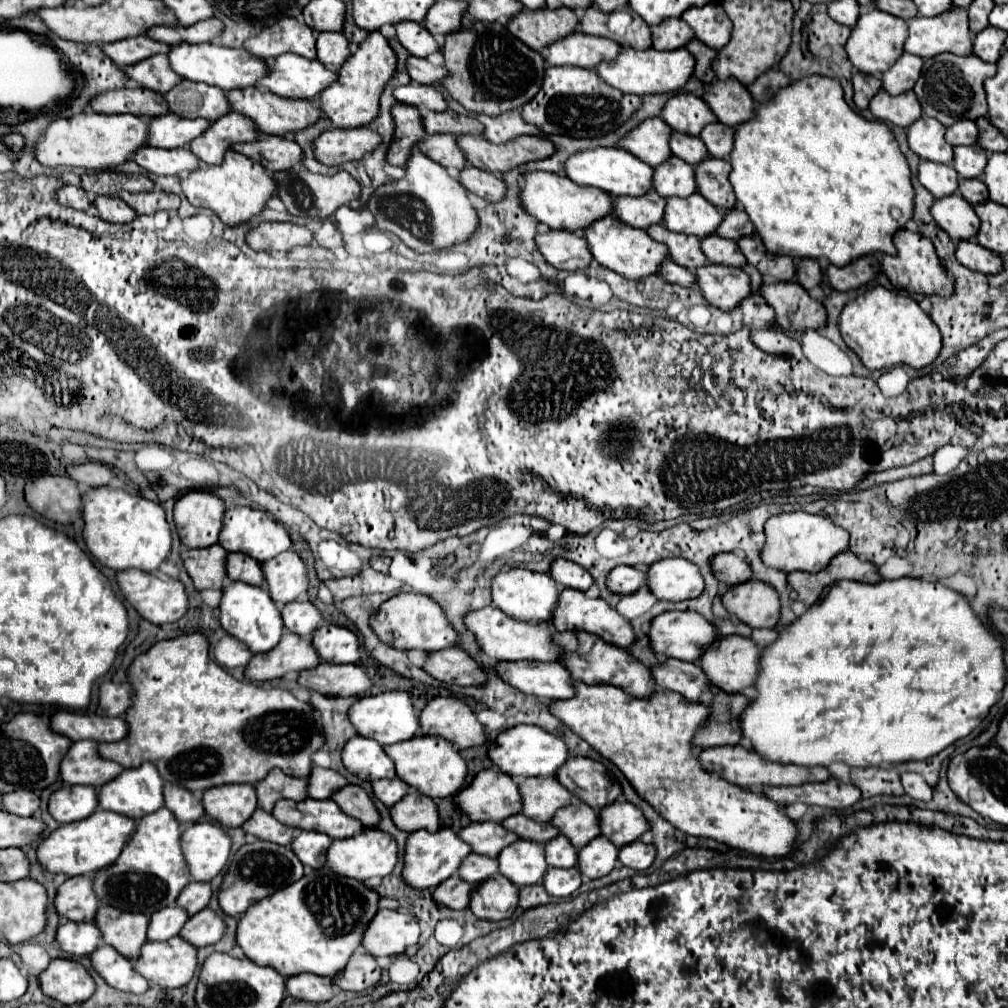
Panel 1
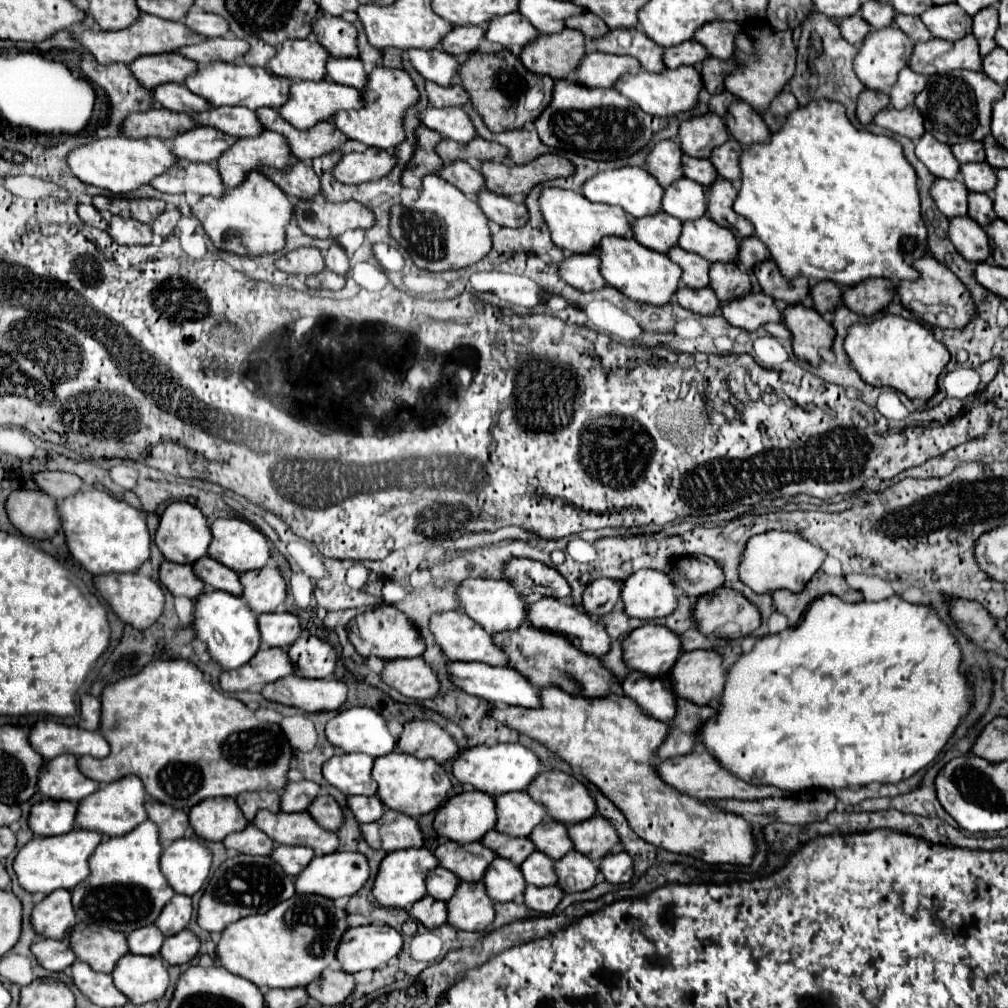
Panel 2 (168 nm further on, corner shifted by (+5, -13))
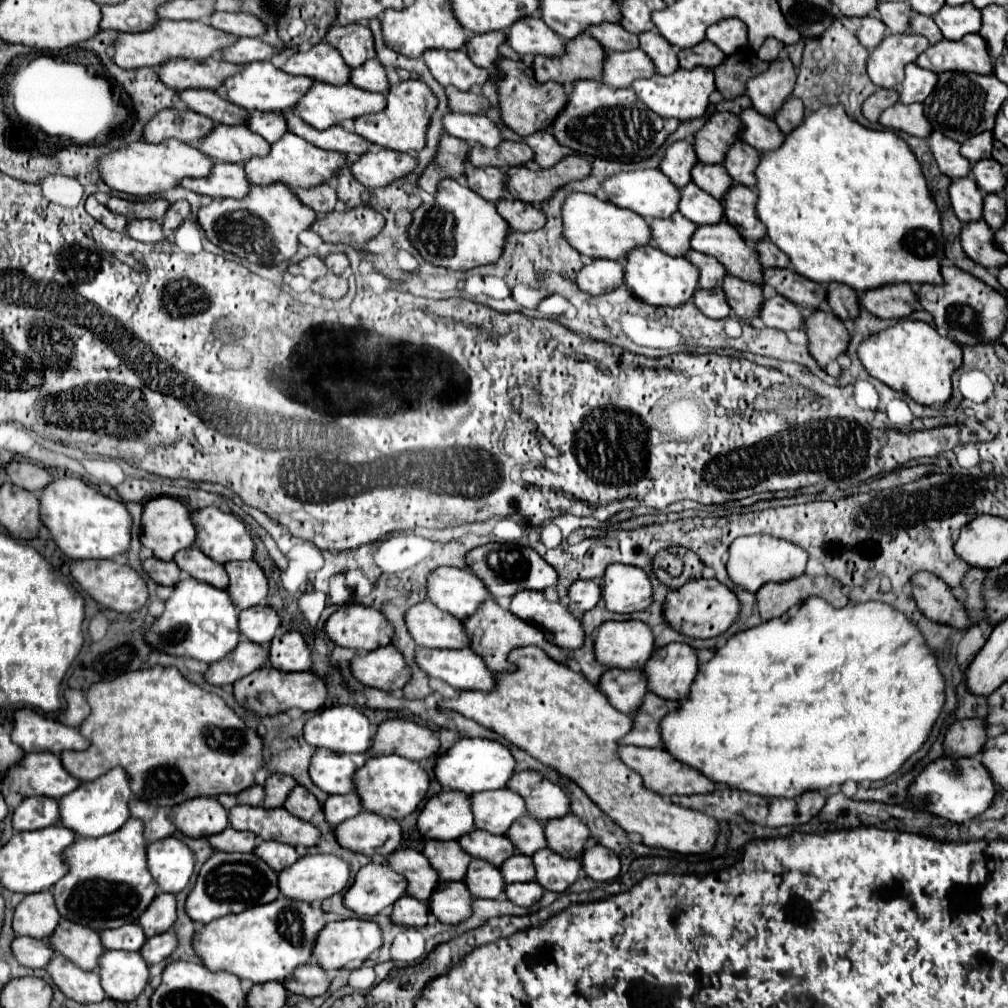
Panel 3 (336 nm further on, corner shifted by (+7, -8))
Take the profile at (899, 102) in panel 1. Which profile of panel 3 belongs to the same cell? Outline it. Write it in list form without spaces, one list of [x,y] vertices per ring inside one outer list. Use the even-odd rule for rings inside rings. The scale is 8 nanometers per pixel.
[[[896,103],[892,107],[888,107],[880,119],[878,119],[884,127],[890,127],[890,129],[896,129],[896,131],[904,131],[908,135],[914,135],[914,137],[928,137],[932,127],[930,123],[926,121],[924,117],[924,107],[922,103],[912,103],[912,105],[902,105],[902,103]]]

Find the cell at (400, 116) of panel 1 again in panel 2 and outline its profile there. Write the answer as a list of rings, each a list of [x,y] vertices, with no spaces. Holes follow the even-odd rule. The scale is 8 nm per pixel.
[[[426,126],[418,128],[416,134],[418,134],[418,148],[416,148],[416,154],[414,154],[410,166],[402,174],[402,184],[406,188],[420,190],[422,178],[426,174],[438,172],[438,168],[442,168],[444,162],[436,154],[436,144],[442,140],[442,136],[430,128],[426,128]]]

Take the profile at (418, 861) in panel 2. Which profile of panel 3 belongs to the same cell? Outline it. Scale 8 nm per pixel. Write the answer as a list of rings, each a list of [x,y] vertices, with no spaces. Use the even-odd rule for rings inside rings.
[[[374,859],[358,871],[344,895],[344,905],[360,917],[374,917],[404,897],[406,889],[408,881],[404,875],[390,869],[384,859]]]

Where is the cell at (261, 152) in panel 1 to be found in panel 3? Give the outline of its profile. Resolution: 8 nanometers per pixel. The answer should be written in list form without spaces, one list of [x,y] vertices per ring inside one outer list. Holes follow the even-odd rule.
[[[328,183],[314,185],[314,187],[310,187],[310,189],[298,187],[294,193],[296,193],[296,197],[298,197],[304,205],[312,207],[318,215],[332,211],[332,209],[334,209],[334,203],[336,203],[336,199],[338,199],[338,197],[336,197],[336,189],[334,189],[332,185],[328,185]]]

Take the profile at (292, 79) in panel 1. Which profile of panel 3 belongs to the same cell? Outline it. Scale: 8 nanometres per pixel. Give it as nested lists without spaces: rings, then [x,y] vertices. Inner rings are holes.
[[[314,81],[314,85],[298,99],[298,103],[294,105],[294,111],[314,129],[324,131],[326,127],[336,125],[338,121],[346,121],[346,119],[356,119],[360,115],[368,115],[368,113],[376,113],[384,109],[384,95],[382,93],[372,93],[372,91],[364,91],[354,87],[352,83],[346,85],[330,85],[330,83],[318,83]]]

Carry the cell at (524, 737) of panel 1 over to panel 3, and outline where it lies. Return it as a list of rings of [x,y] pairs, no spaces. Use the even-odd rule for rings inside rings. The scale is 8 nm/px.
[[[460,739],[454,743],[452,749],[448,749],[438,757],[434,773],[436,779],[442,783],[442,787],[474,795],[480,791],[506,787],[514,773],[514,767],[516,767],[516,759],[506,745],[490,739]]]

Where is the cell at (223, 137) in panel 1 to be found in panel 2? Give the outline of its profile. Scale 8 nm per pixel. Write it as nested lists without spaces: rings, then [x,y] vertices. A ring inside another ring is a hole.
[[[262,132],[256,138],[240,138],[228,152],[224,152],[216,166],[222,174],[226,188],[236,188],[258,168],[286,168],[294,162],[290,146],[284,136],[276,132]]]

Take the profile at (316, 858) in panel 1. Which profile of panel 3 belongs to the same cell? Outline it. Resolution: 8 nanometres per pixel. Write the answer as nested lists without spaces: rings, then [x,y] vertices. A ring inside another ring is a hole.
[[[260,841],[254,853],[260,855],[260,859],[264,859],[278,873],[284,871],[286,867],[294,865],[300,857],[296,847],[292,847],[288,843],[280,843],[280,841]]]

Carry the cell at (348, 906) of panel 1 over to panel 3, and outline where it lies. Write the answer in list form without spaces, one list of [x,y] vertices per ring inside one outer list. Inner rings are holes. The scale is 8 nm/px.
[[[280,897],[272,903],[252,907],[238,915],[224,915],[200,929],[196,935],[196,953],[212,971],[228,971],[242,981],[282,983],[292,971],[312,961],[316,937],[324,929],[324,911],[312,903]]]

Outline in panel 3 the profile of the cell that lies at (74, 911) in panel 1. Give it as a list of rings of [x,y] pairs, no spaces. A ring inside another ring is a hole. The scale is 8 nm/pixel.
[[[40,891],[26,895],[26,899],[16,907],[12,927],[16,935],[28,935],[38,939],[48,939],[60,923],[60,913],[50,891]]]

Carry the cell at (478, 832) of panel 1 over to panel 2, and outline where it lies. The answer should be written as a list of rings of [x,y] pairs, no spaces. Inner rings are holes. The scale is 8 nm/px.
[[[446,842],[434,850],[434,856],[438,856],[438,862],[446,870],[454,872],[464,882],[482,880],[486,868],[496,858],[496,854],[486,846],[482,846],[480,842],[462,844],[462,846],[454,842]]]

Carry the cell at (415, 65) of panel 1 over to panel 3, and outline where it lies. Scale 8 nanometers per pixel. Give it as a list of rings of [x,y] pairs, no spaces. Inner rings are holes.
[[[452,85],[446,87],[446,97],[448,97],[448,105],[452,111],[460,111],[460,113],[482,113],[488,109],[488,101],[472,91],[460,91]]]

